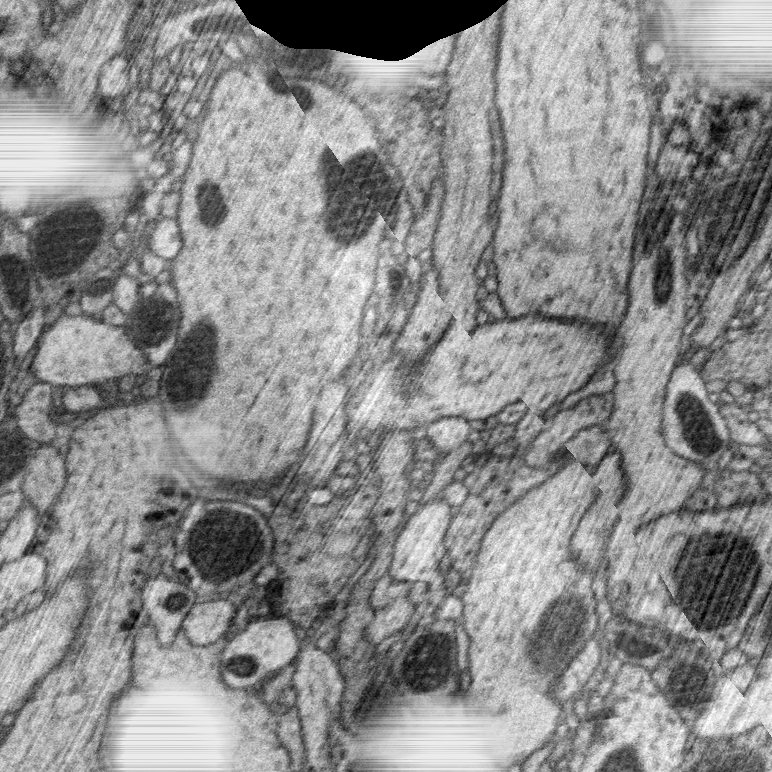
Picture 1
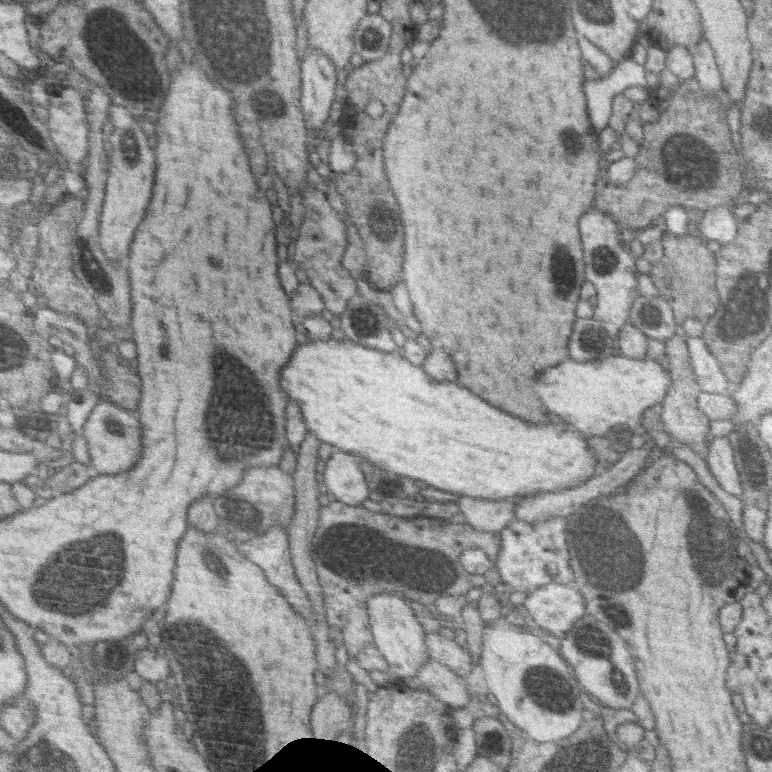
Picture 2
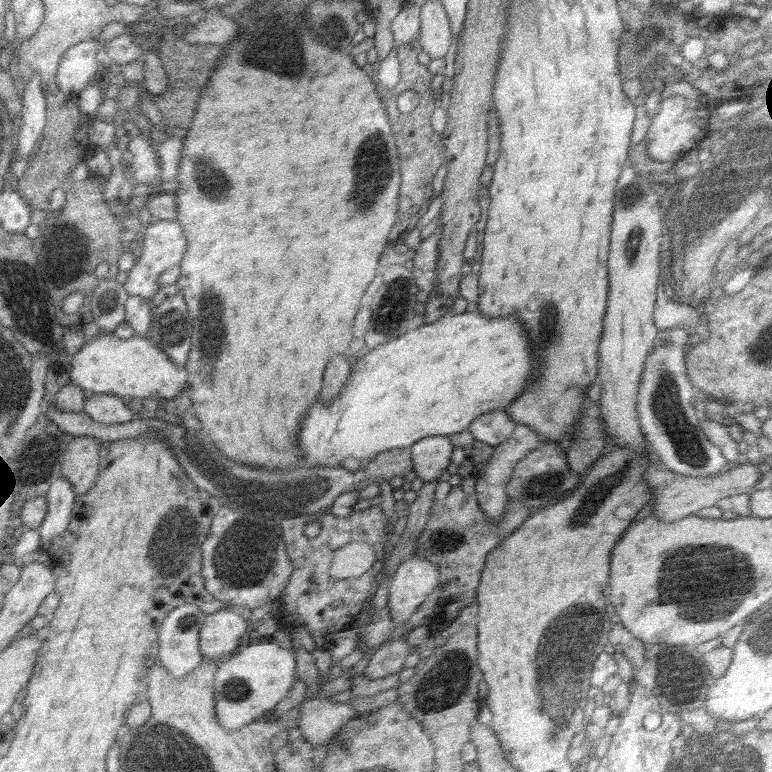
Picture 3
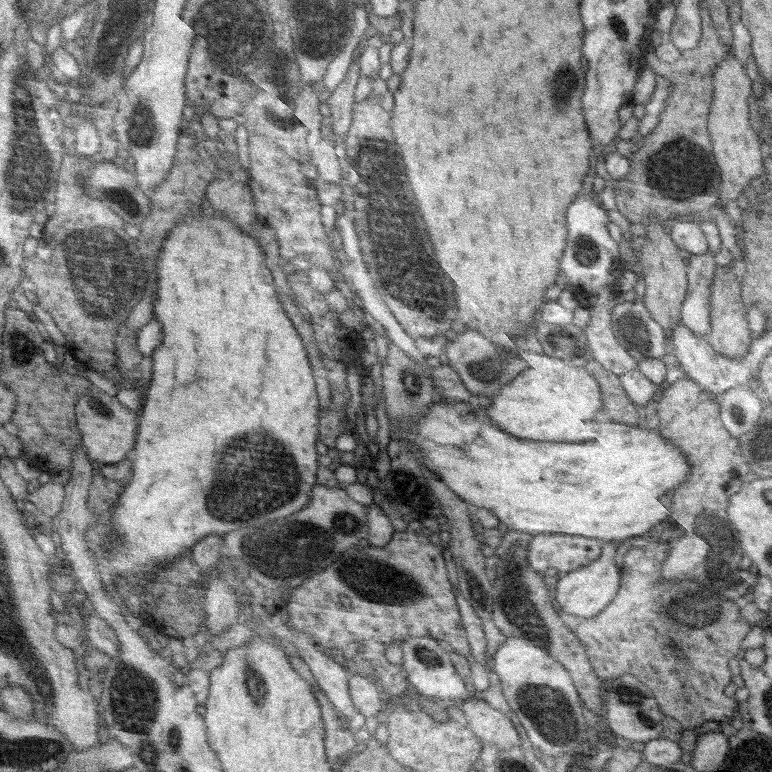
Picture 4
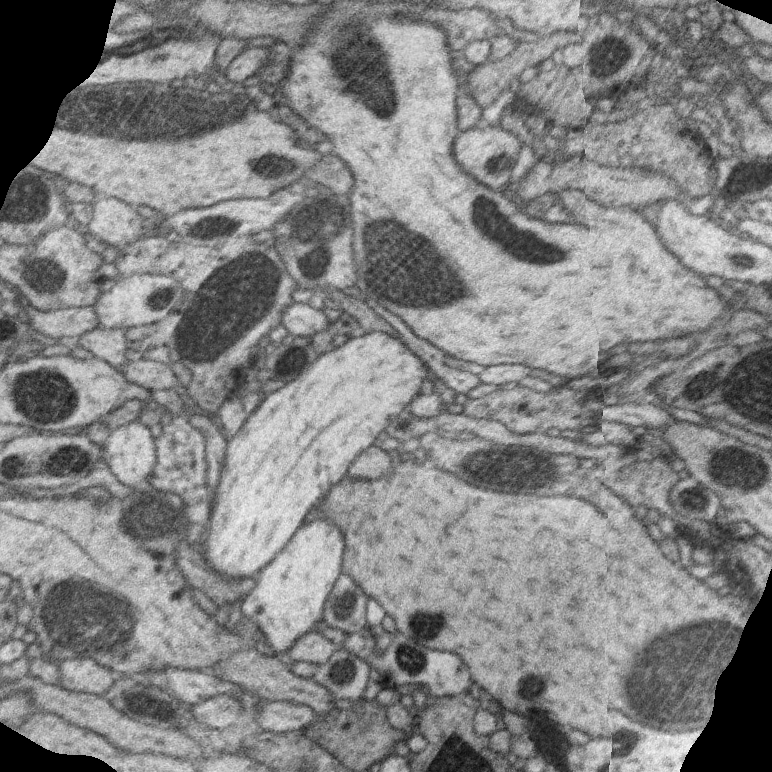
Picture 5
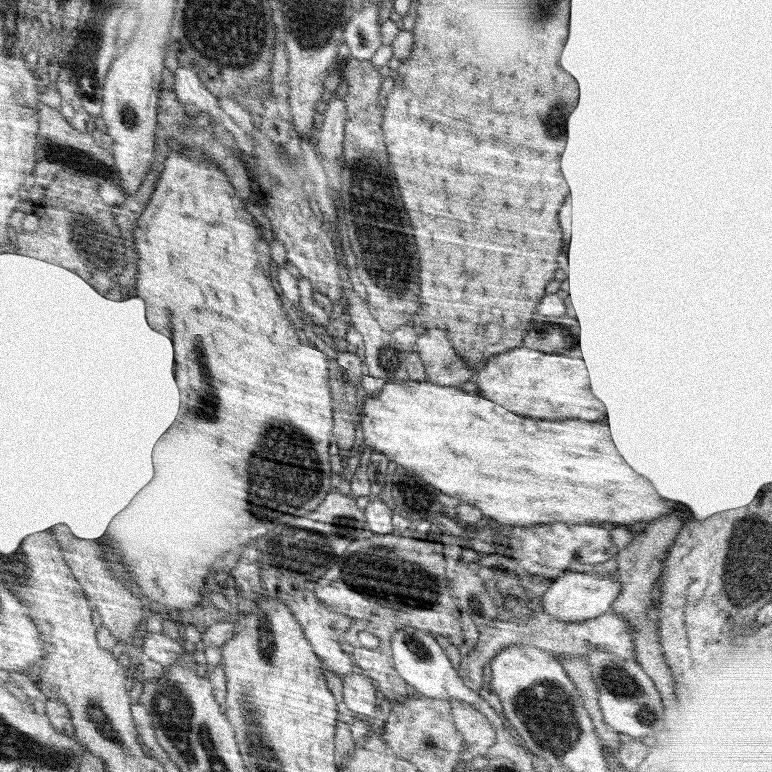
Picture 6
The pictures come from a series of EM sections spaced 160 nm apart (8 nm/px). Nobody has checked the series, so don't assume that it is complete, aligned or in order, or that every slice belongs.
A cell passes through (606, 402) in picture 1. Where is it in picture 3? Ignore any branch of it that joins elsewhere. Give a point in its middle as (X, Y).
(491, 494)

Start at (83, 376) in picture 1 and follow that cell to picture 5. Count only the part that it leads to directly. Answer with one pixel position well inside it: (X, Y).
(290, 598)

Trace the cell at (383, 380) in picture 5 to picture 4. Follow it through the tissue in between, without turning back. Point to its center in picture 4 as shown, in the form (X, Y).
(616, 488)

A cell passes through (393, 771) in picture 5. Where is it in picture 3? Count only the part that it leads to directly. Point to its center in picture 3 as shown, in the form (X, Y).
(10, 210)

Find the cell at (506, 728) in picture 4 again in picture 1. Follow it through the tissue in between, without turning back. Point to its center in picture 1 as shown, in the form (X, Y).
(396, 614)

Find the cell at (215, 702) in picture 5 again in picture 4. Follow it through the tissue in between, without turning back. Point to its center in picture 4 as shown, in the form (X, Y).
(740, 408)

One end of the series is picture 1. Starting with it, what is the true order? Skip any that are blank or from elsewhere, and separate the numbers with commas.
1, 3, 2, 5, 6, 4

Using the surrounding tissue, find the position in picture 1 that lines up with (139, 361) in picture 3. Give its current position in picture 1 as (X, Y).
(117, 355)

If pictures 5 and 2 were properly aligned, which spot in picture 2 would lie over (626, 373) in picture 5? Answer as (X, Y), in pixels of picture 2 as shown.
(280, 173)

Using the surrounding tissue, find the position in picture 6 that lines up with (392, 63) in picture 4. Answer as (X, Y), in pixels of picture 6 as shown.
(387, 62)

